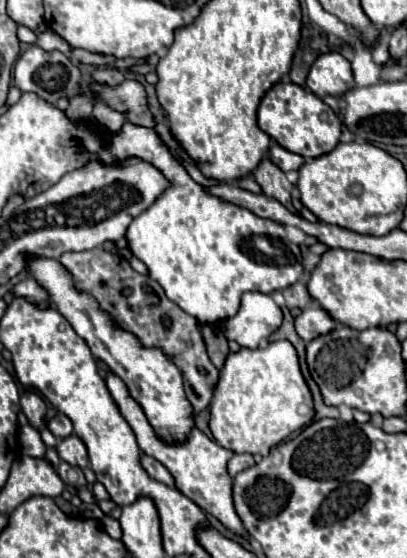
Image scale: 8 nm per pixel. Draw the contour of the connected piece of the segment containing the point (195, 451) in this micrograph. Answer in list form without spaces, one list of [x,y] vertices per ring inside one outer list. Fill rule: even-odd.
[[[98,362],[102,366],[102,370],[106,372],[106,386],[112,394],[112,398],[116,400],[122,416],[126,418],[126,422],[132,426],[134,434],[136,434],[136,440],[138,440],[138,446],[144,454],[156,458],[158,462],[162,462],[168,472],[174,476],[174,484],[176,484],[176,490],[180,490],[184,496],[188,496],[192,502],[196,502],[204,512],[212,514],[214,518],[218,518],[230,532],[234,532],[236,536],[242,536],[244,540],[252,540],[250,534],[246,532],[246,528],[242,526],[242,520],[238,518],[236,510],[234,510],[234,504],[232,504],[232,478],[226,470],[226,464],[228,460],[232,458],[232,452],[222,448],[220,444],[216,444],[212,438],[208,438],[204,432],[200,432],[198,428],[194,428],[190,432],[190,438],[188,442],[184,444],[170,444],[166,446],[162,440],[156,438],[152,426],[148,424],[142,408],[128,396],[128,388],[124,386],[124,382],[114,376],[102,362]]]

